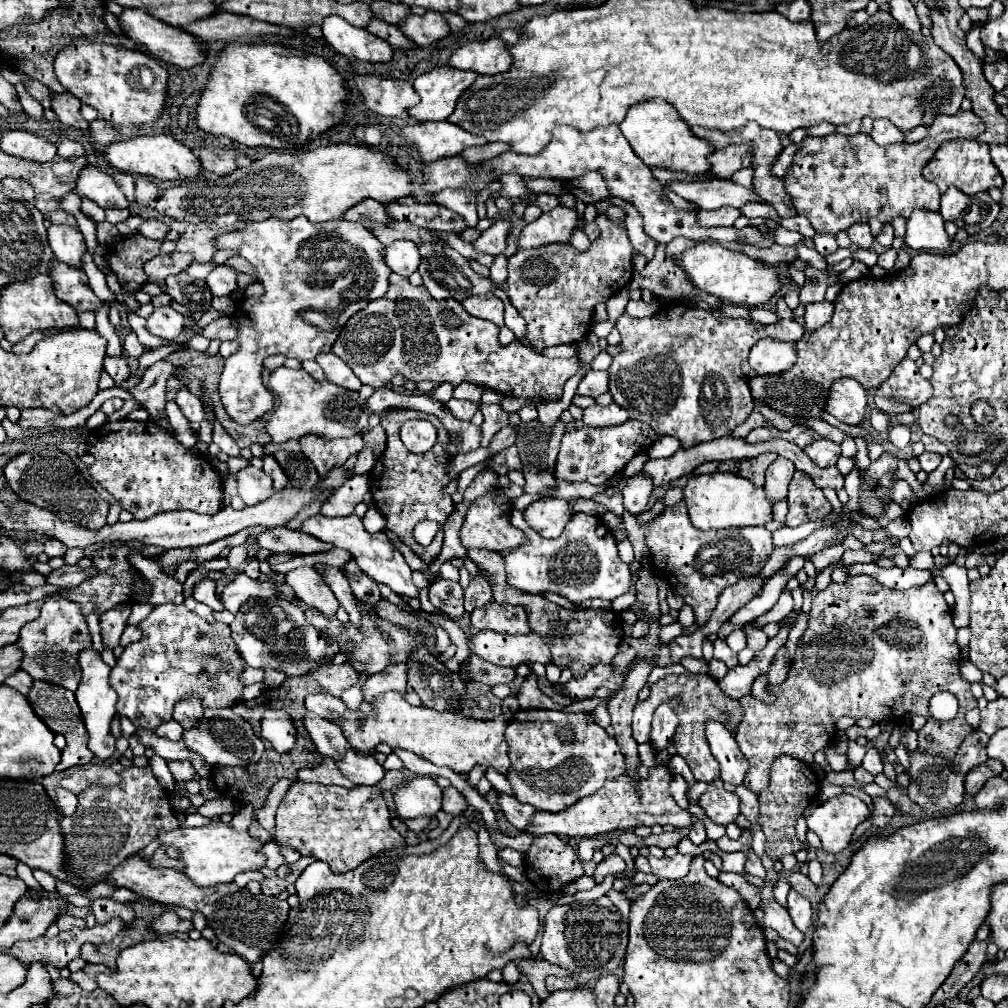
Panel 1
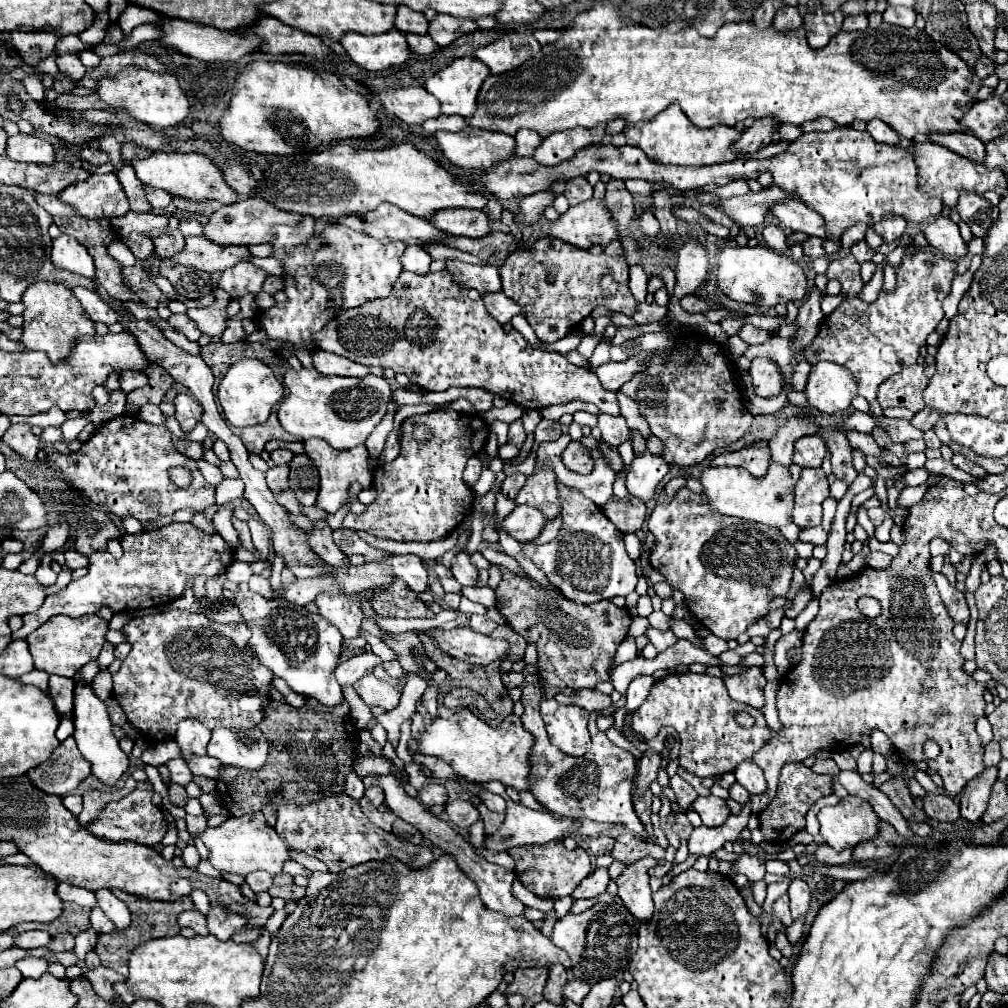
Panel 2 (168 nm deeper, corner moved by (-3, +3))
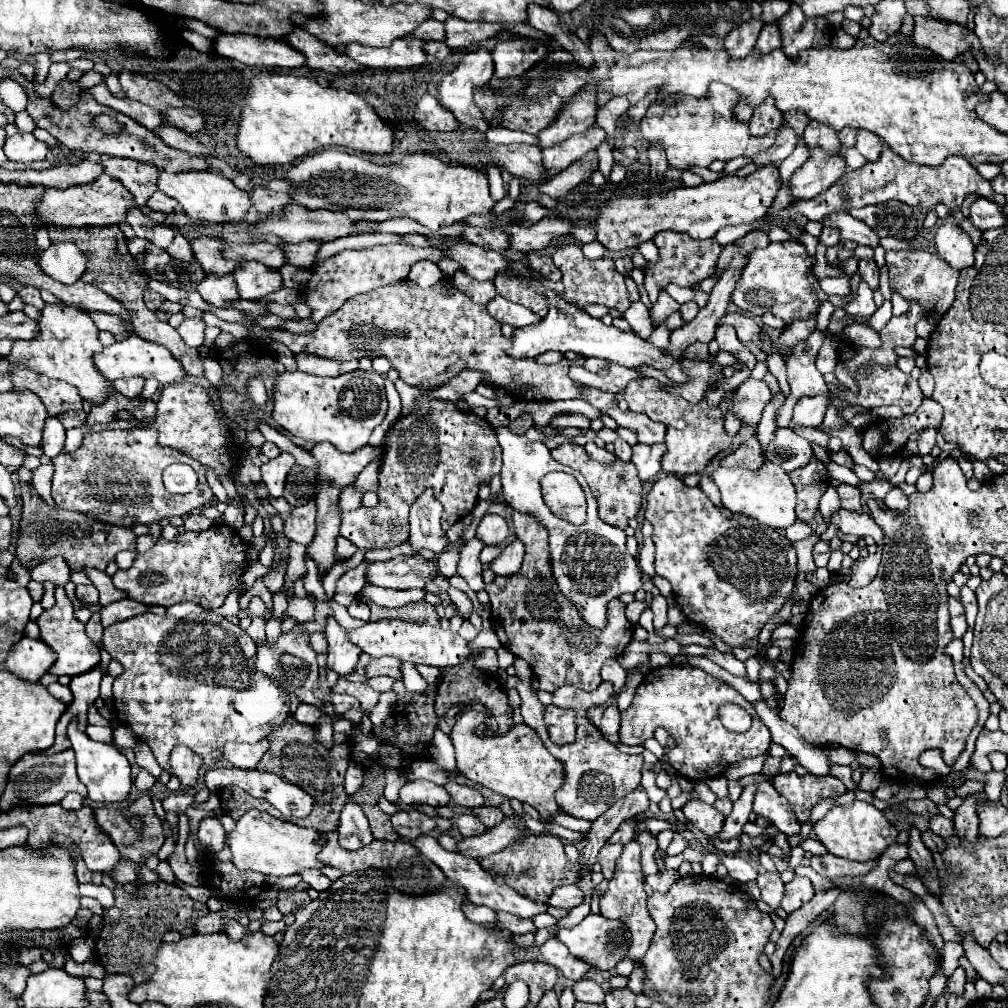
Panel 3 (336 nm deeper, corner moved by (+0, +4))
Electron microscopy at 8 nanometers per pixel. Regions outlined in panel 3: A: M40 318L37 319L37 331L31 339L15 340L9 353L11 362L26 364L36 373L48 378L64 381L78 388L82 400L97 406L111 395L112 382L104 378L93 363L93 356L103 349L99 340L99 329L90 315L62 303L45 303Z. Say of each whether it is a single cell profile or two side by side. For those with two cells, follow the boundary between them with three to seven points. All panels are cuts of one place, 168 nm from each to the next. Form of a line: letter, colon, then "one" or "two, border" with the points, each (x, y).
A: one

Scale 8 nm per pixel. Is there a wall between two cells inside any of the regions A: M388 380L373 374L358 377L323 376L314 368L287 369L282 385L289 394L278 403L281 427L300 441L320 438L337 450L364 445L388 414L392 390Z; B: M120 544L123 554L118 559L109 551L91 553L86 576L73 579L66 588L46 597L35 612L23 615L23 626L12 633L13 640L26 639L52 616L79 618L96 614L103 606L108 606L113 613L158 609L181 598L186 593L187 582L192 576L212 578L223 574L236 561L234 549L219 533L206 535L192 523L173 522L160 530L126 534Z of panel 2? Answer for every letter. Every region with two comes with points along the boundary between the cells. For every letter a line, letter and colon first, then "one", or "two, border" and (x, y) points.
A: one
B: one

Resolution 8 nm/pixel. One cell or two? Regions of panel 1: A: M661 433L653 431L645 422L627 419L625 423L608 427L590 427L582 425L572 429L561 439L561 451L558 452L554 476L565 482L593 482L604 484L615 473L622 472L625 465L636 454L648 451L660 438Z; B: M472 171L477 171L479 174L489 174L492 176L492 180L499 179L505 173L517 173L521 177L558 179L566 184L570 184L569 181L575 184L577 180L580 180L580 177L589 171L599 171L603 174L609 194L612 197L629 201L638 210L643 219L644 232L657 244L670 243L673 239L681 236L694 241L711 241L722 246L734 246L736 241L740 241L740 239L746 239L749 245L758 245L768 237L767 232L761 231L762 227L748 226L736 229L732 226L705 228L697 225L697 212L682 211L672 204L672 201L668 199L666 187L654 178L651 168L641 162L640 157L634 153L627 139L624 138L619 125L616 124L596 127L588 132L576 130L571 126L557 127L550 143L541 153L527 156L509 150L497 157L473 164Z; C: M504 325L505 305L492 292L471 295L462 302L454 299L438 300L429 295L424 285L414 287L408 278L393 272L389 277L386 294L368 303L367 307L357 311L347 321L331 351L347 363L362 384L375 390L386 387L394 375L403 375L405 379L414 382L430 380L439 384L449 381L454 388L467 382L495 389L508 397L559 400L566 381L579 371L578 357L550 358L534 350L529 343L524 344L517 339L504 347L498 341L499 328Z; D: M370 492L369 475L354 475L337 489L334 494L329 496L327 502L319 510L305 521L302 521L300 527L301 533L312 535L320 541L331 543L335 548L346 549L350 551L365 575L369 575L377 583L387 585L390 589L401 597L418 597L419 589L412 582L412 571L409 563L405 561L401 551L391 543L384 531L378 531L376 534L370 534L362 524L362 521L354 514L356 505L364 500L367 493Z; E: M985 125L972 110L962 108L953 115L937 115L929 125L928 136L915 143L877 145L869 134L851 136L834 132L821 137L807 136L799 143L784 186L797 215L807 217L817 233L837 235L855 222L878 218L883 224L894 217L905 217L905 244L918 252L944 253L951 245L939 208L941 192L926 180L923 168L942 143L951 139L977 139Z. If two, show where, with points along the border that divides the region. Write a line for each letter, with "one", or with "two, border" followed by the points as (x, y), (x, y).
A: one
B: one
C: two, border (461, 302), (461, 306), (469, 314), (493, 322), (499, 327)
D: two, border (320, 512), (328, 516), (353, 514)
E: two, border (938, 212), (915, 209), (907, 220)

